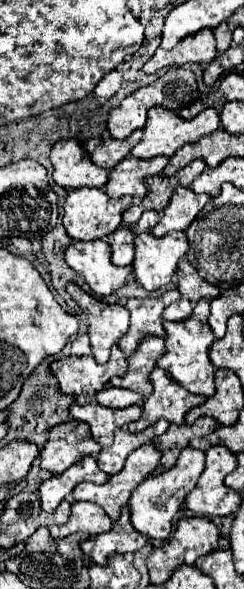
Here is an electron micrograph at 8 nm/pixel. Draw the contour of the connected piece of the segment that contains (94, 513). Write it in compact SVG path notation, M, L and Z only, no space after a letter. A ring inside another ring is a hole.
M75 501L71 505L71 517L65 525L51 525L49 533L59 539L59 537L67 537L71 533L77 531L85 531L89 535L99 535L105 533L113 527L113 521L109 517L105 517L105 511L93 503L83 503L83 501Z

